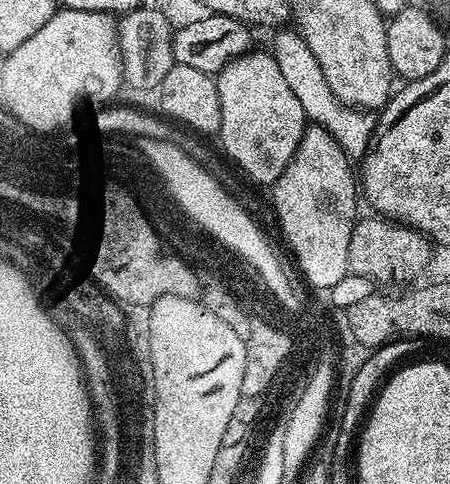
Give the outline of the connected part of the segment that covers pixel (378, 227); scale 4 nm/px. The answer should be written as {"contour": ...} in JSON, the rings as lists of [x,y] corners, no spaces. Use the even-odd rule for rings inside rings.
{"contour":[[[390,218],[359,219],[349,236],[347,269],[355,276],[372,282],[377,280],[410,280],[427,271],[430,266],[432,244],[426,236],[402,222]]]}

